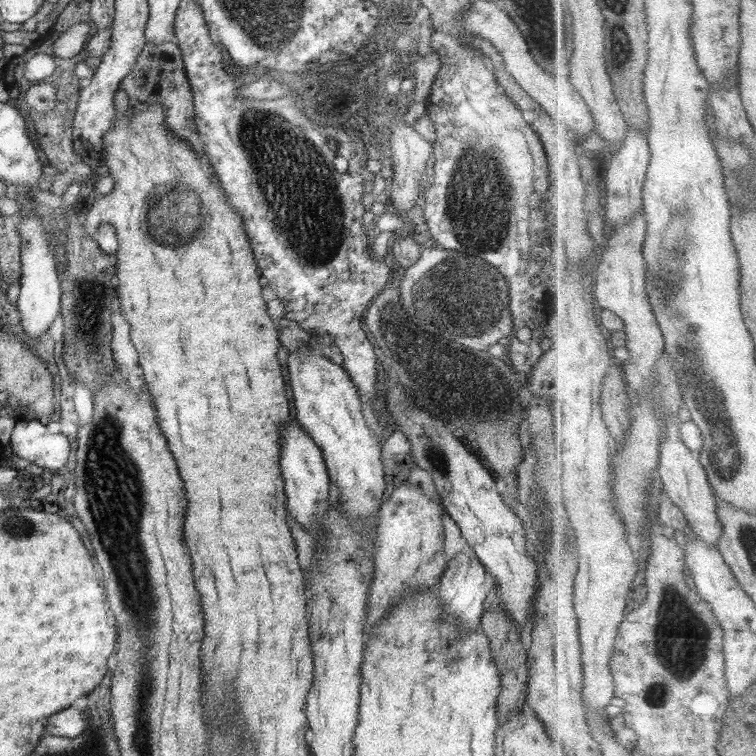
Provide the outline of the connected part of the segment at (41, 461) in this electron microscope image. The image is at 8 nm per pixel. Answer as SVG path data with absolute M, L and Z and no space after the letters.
M16 421L10 446L23 465L60 470L71 454L71 442L64 433L52 434L40 421Z

